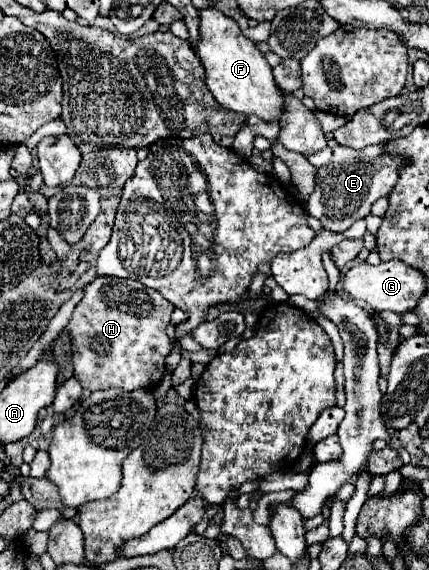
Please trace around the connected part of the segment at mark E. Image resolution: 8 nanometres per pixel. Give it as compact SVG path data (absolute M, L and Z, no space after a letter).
M337 145L333 149L333 159L317 169L315 191L307 201L307 213L317 217L325 229L341 233L349 229L357 219L369 215L371 205L387 197L399 179L399 165L405 161L399 157L387 157L383 145L371 145L367 149L345 149Z

